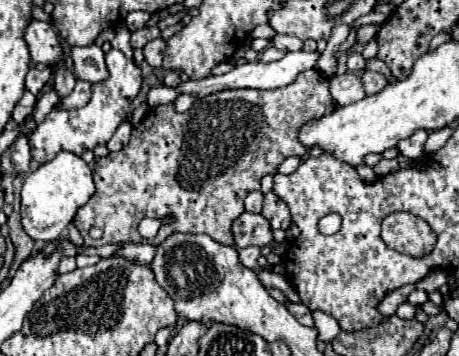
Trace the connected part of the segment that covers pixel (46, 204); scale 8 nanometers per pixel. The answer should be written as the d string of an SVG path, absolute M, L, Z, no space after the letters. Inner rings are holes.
M60 151L52 161L40 165L34 173L30 173L22 187L22 227L34 241L56 241L66 227L72 223L76 211L94 195L94 181L90 167L82 161L82 157Z

